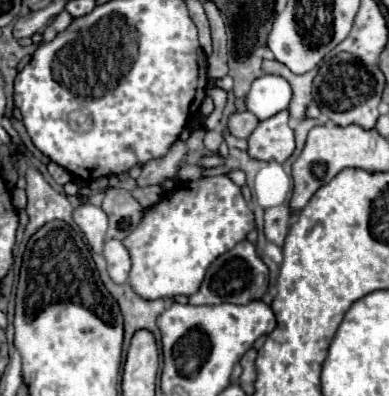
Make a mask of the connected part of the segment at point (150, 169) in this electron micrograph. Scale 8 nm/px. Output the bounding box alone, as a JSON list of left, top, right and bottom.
[136,139,188,187]

